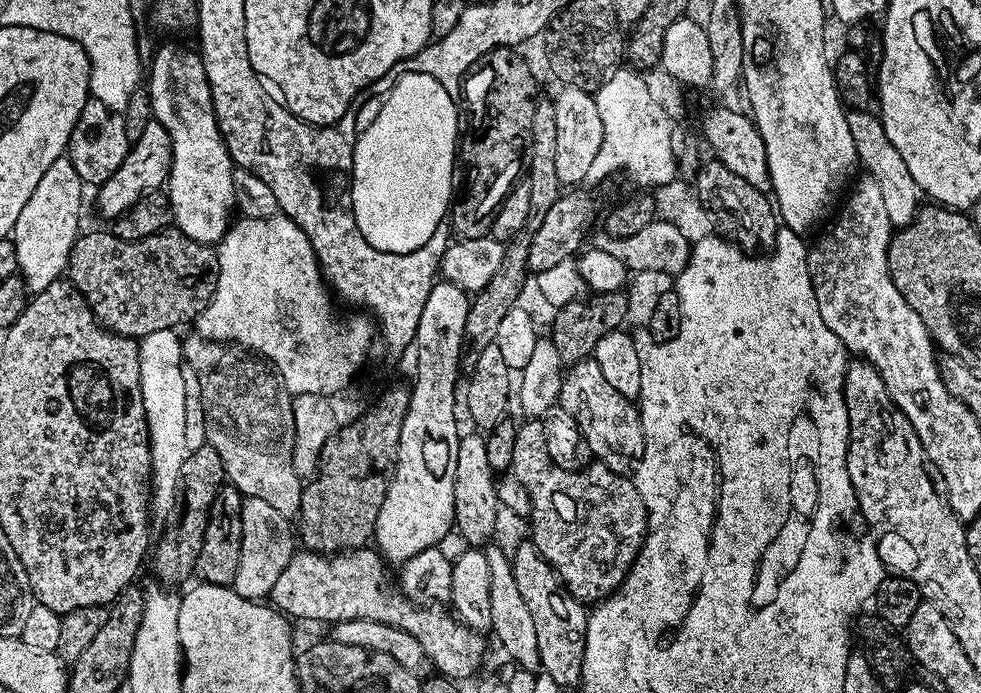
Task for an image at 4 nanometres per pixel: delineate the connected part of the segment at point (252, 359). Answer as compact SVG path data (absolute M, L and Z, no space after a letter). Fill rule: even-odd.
M196 334L184 336L184 358L189 369L196 371L195 383L200 386L200 397L204 407L207 444L218 450L222 458L227 483L239 490L241 497L263 498L278 514L289 518L299 517L302 479L292 464L292 452L295 450L295 422L292 409L293 395L277 375L277 370L256 354L249 354L231 343L216 343L203 340Z

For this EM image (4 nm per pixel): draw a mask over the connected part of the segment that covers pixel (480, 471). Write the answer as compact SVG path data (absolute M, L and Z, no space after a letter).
M479 431L458 442L458 466L454 475L454 516L455 531L468 546L484 546L496 532L497 477L494 475L490 461L486 458L486 439Z

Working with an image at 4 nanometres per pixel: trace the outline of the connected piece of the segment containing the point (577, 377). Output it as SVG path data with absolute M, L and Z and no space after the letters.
M592 362L584 367L572 366L563 373L558 404L574 418L583 443L586 448L588 444L589 450L596 455L593 457L619 476L628 476L644 453L639 407L622 394L618 394L618 390L614 390L610 382L606 382L596 363Z

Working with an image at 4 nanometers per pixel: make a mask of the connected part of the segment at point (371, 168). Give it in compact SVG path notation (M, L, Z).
M404 60L392 68L392 73L396 76L396 81L383 100L382 106L379 108L372 122L357 135L354 166L352 167L352 186L351 186L351 202L352 209L355 214L355 222L362 236L370 242L370 246L374 246L380 252L384 253L412 253L420 251L425 245L432 240L432 236L437 229L445 221L452 204L452 174L454 172L454 162L458 154L458 141L460 138L460 129L458 130L458 108L454 98L459 99L463 91L463 81L460 78L440 78L436 72L428 72L427 70L413 70L410 67L410 60Z

